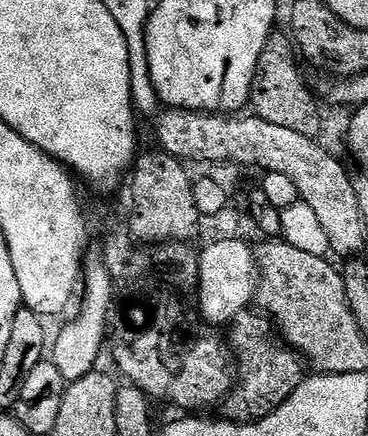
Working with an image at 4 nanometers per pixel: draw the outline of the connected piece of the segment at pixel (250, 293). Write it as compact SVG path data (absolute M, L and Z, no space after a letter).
M217 238L212 244L209 245L208 248L203 248L203 251L200 254L200 281L198 284L198 296L200 295L200 311L205 315L206 318L209 319L210 322L222 323L224 324L224 327L229 326L231 322L236 319L238 313L247 310L252 305L251 302L253 301L255 295L257 298L257 295L262 287L262 269L255 250L253 249L252 251L250 246L252 245L245 241L222 241L221 239Z

